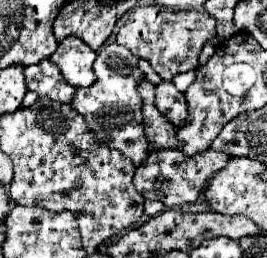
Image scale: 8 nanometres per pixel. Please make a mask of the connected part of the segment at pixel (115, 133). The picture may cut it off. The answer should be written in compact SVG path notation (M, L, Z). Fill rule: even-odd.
M106 44L100 48L94 62L96 82L88 88L76 88L76 94L70 102L72 110L80 112L88 122L88 128L108 146L110 150L120 150L124 158L130 158L134 166L140 166L148 156L148 142L144 138L142 124L142 98L136 92L136 84L144 74L138 70L138 58L124 46Z

